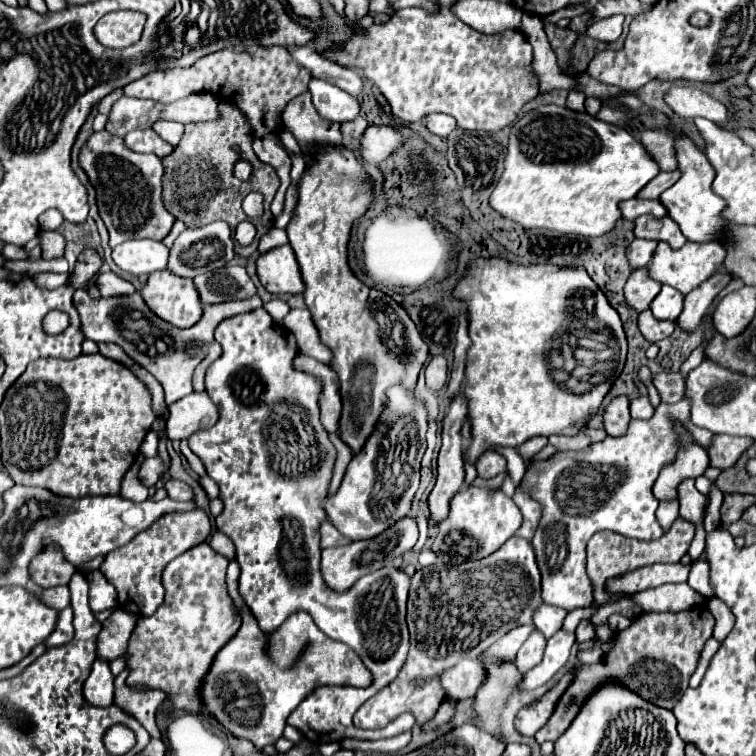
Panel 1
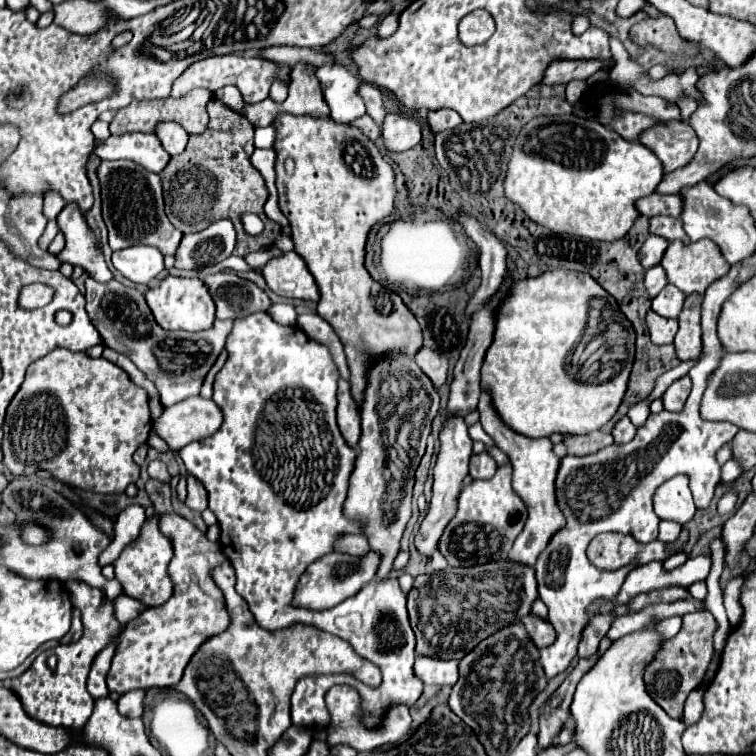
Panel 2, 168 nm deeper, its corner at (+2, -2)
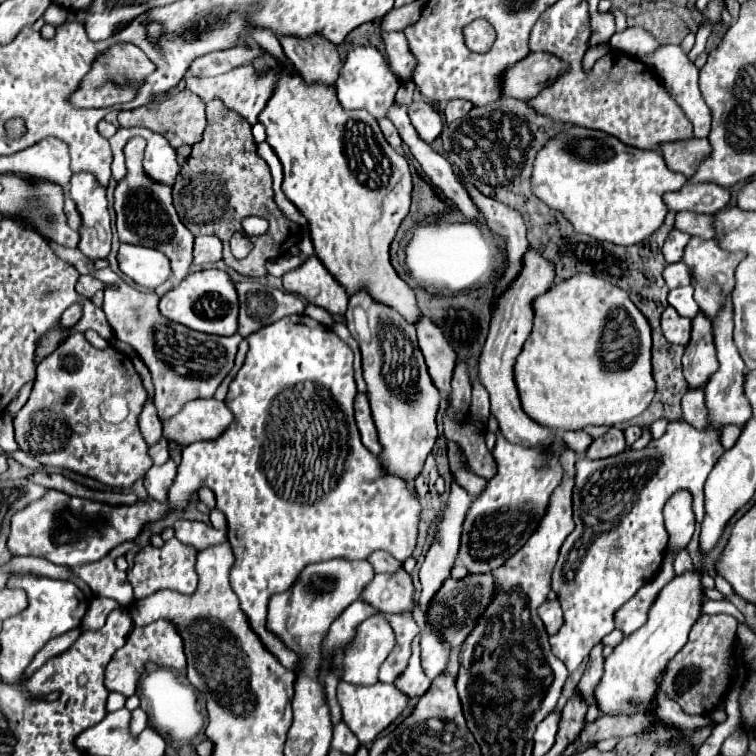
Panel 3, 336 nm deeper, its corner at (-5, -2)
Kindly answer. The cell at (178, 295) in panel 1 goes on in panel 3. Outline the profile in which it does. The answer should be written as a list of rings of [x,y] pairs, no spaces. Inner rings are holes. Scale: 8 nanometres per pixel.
[[[201,270],[189,274],[179,286],[171,288],[159,304],[159,310],[165,318],[183,324],[187,328],[193,328],[197,332],[207,332],[207,334],[217,334],[217,336],[231,336],[237,332],[237,290],[235,282],[225,270]]]

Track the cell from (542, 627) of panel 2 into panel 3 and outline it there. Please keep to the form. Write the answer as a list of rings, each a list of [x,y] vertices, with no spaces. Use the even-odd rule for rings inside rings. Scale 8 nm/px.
[[[547,600],[543,606],[539,606],[539,618],[545,622],[547,632],[555,634],[561,628],[561,622],[563,622],[559,600]]]

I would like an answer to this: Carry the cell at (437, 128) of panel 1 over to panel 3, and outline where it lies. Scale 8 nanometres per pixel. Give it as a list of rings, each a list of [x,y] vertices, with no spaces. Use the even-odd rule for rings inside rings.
[[[451,100],[451,102],[447,102],[443,106],[443,114],[445,114],[447,124],[457,120],[457,118],[463,118],[471,108],[473,108],[473,104],[469,100]]]

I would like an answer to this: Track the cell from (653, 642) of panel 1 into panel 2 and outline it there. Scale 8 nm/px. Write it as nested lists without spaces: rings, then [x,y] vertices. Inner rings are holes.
[[[698,610],[692,614],[684,614],[680,632],[672,640],[664,640],[660,644],[660,650],[656,650],[652,662],[646,666],[646,670],[644,670],[646,690],[648,690],[650,698],[666,710],[668,716],[680,718],[686,696],[690,694],[690,690],[694,690],[702,682],[702,676],[704,676],[704,672],[710,664],[712,652],[714,652],[712,638],[714,638],[716,630],[718,630],[718,622],[714,620],[714,616],[710,612]]]

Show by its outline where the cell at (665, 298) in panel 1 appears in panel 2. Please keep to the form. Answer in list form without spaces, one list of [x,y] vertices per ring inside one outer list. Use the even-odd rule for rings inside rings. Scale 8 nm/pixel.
[[[668,284],[654,300],[652,300],[652,310],[664,318],[678,318],[678,314],[682,312],[682,304],[684,304],[686,294],[682,294],[676,286]]]

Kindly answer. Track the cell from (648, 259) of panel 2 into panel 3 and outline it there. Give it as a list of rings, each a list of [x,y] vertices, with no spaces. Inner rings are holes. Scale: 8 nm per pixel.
[[[671,230],[671,234],[667,236],[665,240],[665,246],[663,246],[663,254],[665,254],[665,260],[667,262],[679,262],[683,258],[683,250],[689,242],[689,234],[681,232],[681,230]]]

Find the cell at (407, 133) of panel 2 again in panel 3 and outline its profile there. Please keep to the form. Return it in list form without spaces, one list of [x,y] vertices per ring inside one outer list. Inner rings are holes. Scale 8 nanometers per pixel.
[[[411,102],[409,118],[425,142],[433,142],[443,130],[443,114],[431,102]]]

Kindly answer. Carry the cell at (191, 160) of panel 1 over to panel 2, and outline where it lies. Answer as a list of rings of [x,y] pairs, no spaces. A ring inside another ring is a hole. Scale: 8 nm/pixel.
[[[210,100],[206,108],[210,114],[206,132],[190,136],[186,150],[182,154],[172,156],[166,164],[166,170],[162,170],[160,174],[166,216],[184,234],[200,232],[220,218],[232,220],[238,234],[234,254],[244,256],[248,252],[256,252],[264,246],[270,246],[280,234],[280,226],[264,214],[268,190],[262,174],[258,174],[258,170],[250,164],[250,154],[254,152],[254,126],[238,112],[224,106],[220,100]],[[232,152],[236,152],[236,158],[230,156]],[[244,212],[254,212],[264,222],[264,230],[258,236],[250,236],[244,232],[240,220]]]

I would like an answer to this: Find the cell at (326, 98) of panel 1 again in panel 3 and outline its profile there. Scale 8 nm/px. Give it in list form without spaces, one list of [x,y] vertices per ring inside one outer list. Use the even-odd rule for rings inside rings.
[[[357,46],[347,54],[347,60],[339,72],[335,86],[337,86],[337,98],[345,110],[363,108],[363,110],[371,112],[375,118],[383,118],[383,116],[387,116],[387,110],[395,100],[401,80],[391,70],[385,54],[381,54],[373,46]]]

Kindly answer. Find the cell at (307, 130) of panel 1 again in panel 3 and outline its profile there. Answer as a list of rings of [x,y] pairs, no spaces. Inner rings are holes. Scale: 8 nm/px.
[[[281,38],[279,42],[305,82],[335,84],[341,70],[337,46],[323,38]]]

